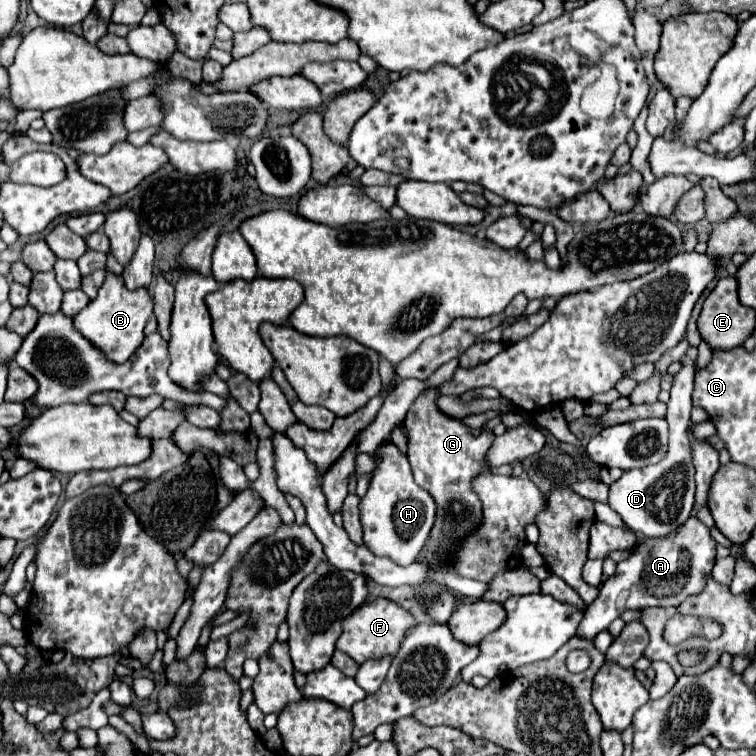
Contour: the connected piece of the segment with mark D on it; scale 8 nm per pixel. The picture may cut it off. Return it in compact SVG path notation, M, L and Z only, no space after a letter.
M691 346L687 350L687 354L679 360L681 362L681 370L673 376L673 386L671 386L671 400L667 402L667 416L665 420L669 422L669 450L663 456L663 460L659 460L653 466L645 466L645 468L635 468L635 470L627 470L621 480L617 480L611 486L609 492L609 506L621 516L623 524L627 528L631 528L637 536L661 536L667 534L675 528L679 528L679 524L683 524L693 508L695 502L695 466L693 466L693 458L691 458L691 438L687 434L689 430L689 414L691 414L691 392L693 392L693 376L697 370L697 348Z

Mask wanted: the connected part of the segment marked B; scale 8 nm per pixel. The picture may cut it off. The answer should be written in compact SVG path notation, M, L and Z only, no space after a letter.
M107 270L107 278L103 286L97 292L97 298L91 300L79 316L73 318L75 328L91 340L97 348L101 348L109 360L115 360L117 364L123 364L143 342L143 328L147 320L153 314L153 296L147 288L139 290L127 290L123 276L113 274Z

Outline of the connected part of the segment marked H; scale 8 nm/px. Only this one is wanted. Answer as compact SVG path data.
M393 442L379 444L375 456L377 464L369 480L369 490L359 502L363 542L375 556L389 556L391 560L395 560L395 564L407 566L417 560L425 540L429 538L437 504L433 496L413 480L407 456Z

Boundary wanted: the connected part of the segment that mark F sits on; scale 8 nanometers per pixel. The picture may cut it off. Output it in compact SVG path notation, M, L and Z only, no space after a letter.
M379 598L375 602L365 604L363 608L357 608L343 622L343 634L337 640L337 648L341 652L349 654L357 664L363 664L367 660L377 660L377 658L383 658L383 656L395 656L399 652L401 640L415 626L417 626L417 622L407 610L403 610L401 606L397 606L391 600Z

